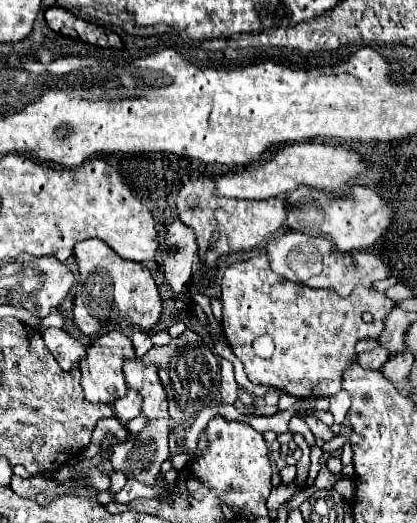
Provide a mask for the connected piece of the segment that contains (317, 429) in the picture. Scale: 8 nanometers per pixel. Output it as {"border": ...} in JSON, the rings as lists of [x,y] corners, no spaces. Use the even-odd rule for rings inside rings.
{"border":[[[298,414],[298,416],[302,416],[302,418],[304,418],[304,422],[308,424],[308,428],[312,430],[312,434],[314,434],[316,438],[324,438],[326,442],[334,438],[332,430],[330,430],[330,428],[328,428],[324,422],[320,422],[318,418],[314,418],[314,416],[306,416],[306,414]]]}

